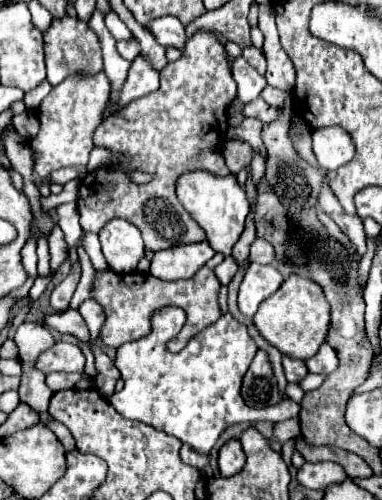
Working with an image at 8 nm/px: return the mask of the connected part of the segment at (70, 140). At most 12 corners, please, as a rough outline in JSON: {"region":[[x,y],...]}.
{"region":[[72,75],[52,87],[30,139],[34,173],[86,167],[110,81]]}

